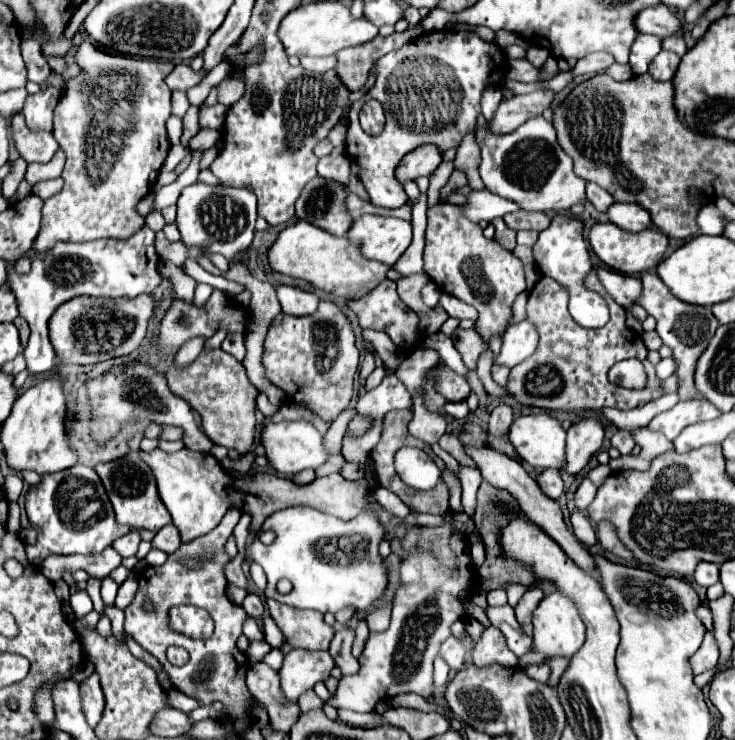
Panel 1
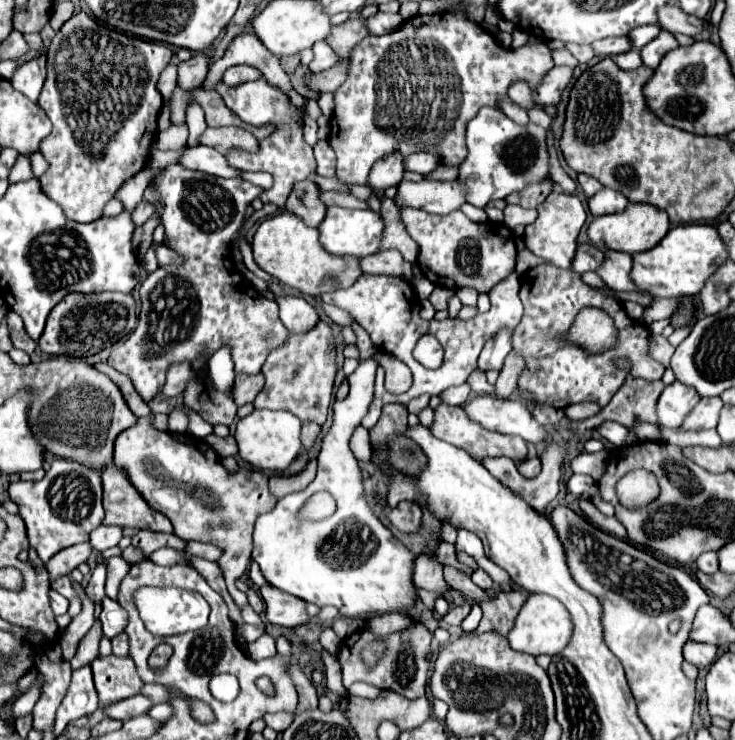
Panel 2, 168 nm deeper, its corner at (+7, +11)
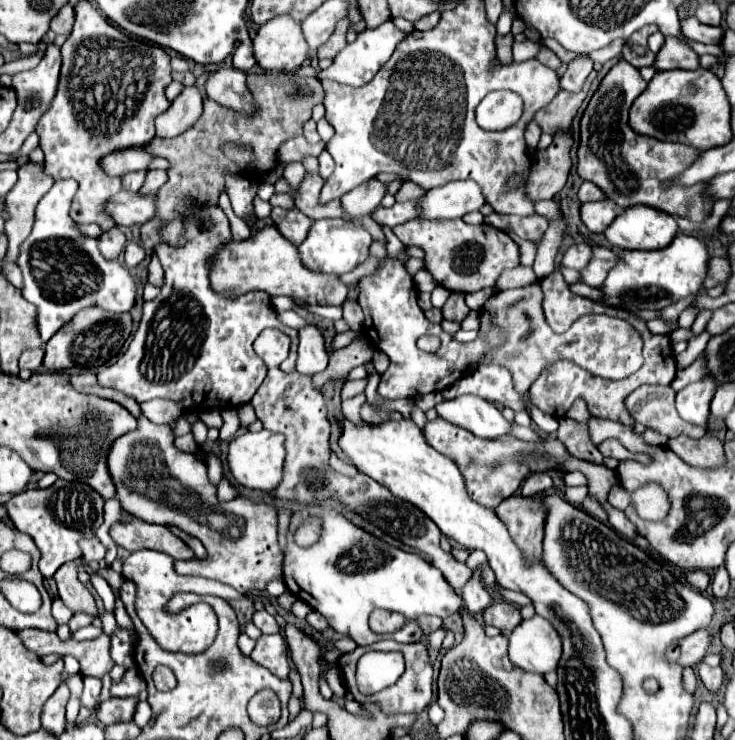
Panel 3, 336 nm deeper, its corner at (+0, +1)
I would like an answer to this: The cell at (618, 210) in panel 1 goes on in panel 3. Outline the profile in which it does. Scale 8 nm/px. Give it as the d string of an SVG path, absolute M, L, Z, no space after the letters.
M606 198L600 202L582 204L580 214L582 214L582 222L586 224L586 228L594 234L600 234L614 222L614 218L620 214L620 208L612 200Z

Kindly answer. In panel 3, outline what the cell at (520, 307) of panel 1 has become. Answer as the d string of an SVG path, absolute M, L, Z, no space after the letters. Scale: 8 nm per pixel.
M386 260L380 266L376 276L368 276L360 280L358 304L362 306L366 314L364 332L368 332L374 348L382 350L390 358L390 368L382 374L380 384L378 384L378 394L384 400L414 398L418 394L444 390L452 386L450 376L454 376L454 382L458 382L468 368L478 366L490 350L504 344L504 332L498 326L494 326L492 330L488 330L488 338L478 336L470 344L460 344L453 339L446 348L441 346L434 356L420 352L416 348L416 340L420 336L446 334L446 332L440 326L426 320L422 308L418 306L418 290L412 278L406 274L402 262L396 262L396 260Z

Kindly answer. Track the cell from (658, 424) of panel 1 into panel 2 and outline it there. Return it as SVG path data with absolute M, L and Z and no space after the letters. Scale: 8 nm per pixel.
M679 380L665 386L659 402L657 402L657 416L659 424L669 428L679 428L685 416L693 410L701 396L693 386L685 386Z

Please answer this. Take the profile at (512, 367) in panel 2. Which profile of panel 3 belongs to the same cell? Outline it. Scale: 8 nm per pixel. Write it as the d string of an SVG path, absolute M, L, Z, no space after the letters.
M534 282L524 288L500 290L490 298L482 308L482 326L480 332L486 332L492 324L500 326L508 334L508 342L498 350L490 352L486 360L492 360L500 366L506 366L514 378L514 386L520 394L528 392L534 380L540 376L544 366L550 366L558 360L572 360L584 370L602 376L602 378L626 378L642 366L642 338L636 328L632 328L622 318L614 316L582 316L578 318L570 332L556 334L544 320L542 314L542 290L540 282Z

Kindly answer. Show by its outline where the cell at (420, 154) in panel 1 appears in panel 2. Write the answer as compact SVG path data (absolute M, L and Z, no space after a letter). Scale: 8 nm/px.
M385 156L373 164L369 172L369 186L373 190L385 190L397 186L403 180L403 156Z

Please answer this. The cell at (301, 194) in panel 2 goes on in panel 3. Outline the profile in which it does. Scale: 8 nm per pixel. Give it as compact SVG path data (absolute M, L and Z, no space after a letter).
M274 208L272 220L274 220L276 228L294 244L300 244L308 236L308 230L312 226L312 220L302 210L296 210L296 208L292 208L284 214L282 214L282 208Z

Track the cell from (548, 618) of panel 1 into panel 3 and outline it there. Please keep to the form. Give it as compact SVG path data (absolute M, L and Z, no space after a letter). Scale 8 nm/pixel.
M542 616L522 620L510 634L510 662L526 672L546 674L556 670L562 656L562 642L556 628Z

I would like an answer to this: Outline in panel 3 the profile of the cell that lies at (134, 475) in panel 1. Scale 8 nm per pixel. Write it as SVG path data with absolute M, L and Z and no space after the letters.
M122 512L122 518L114 522L114 526L110 528L110 536L118 546L124 546L130 552L148 548L148 550L164 552L176 560L194 558L194 552L166 526L140 522L136 520L136 516L128 512Z

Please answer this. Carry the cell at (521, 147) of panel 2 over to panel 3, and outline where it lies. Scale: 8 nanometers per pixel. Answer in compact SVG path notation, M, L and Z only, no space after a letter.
M474 180L448 182L446 186L432 188L422 200L424 220L452 220L468 212L480 210L486 202L480 186Z

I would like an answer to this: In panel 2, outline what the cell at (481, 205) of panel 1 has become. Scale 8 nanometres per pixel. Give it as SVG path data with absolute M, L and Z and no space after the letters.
M403 180L397 186L397 196L393 198L399 208L421 208L429 214L449 214L459 210L465 202L465 192L457 182L407 182Z

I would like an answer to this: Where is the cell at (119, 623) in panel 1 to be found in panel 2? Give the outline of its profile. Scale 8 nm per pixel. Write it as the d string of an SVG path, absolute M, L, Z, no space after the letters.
M125 632L119 638L115 638L111 644L113 644L113 654L115 656L129 656L129 644L127 644Z

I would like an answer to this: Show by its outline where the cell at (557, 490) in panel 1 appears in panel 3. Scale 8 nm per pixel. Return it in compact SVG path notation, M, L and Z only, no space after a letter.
M536 472L536 474L530 474L522 486L522 494L524 496L536 496L536 494L542 494L546 490L550 490L552 486L552 478L546 474L546 472Z

